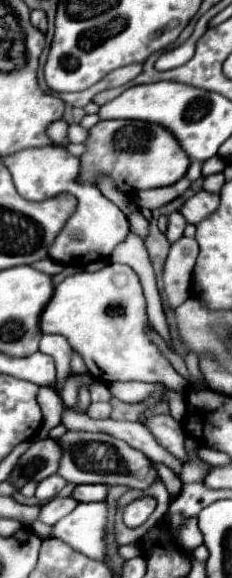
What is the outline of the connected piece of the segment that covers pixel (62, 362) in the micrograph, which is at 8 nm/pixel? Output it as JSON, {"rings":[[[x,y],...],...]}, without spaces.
{"rings":[[[43,334],[39,342],[39,350],[43,354],[49,354],[55,358],[57,364],[57,380],[63,382],[63,378],[71,372],[69,370],[69,358],[71,358],[71,346],[63,336],[57,334]]]}

